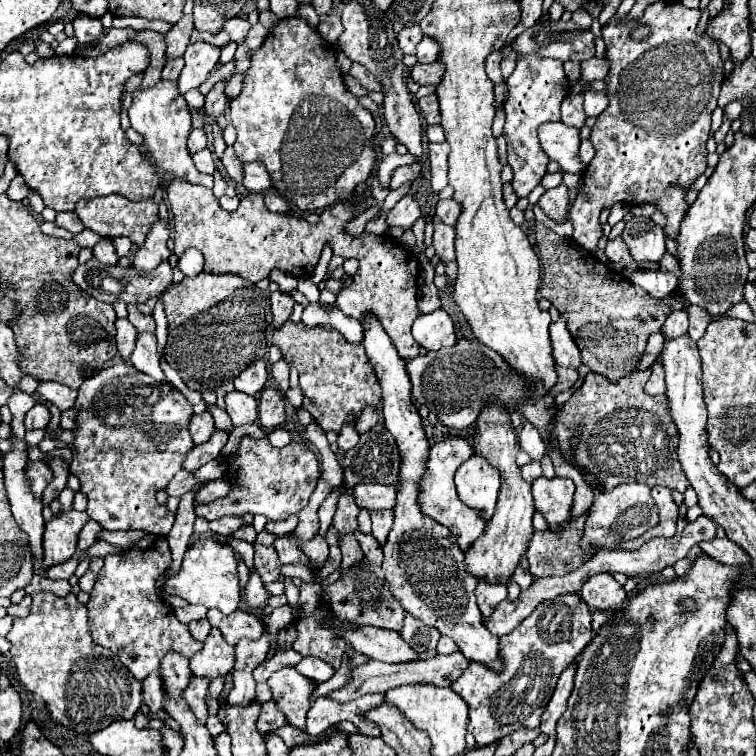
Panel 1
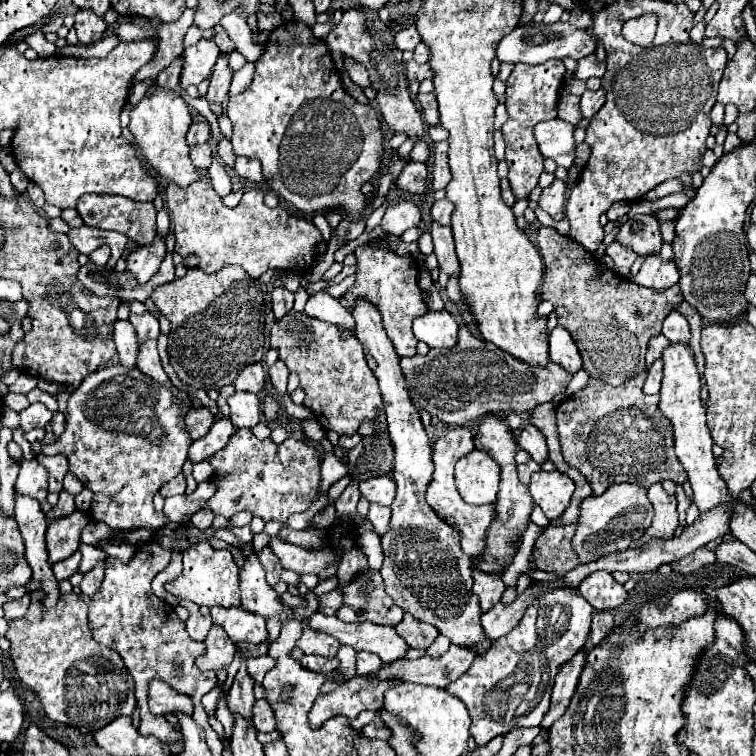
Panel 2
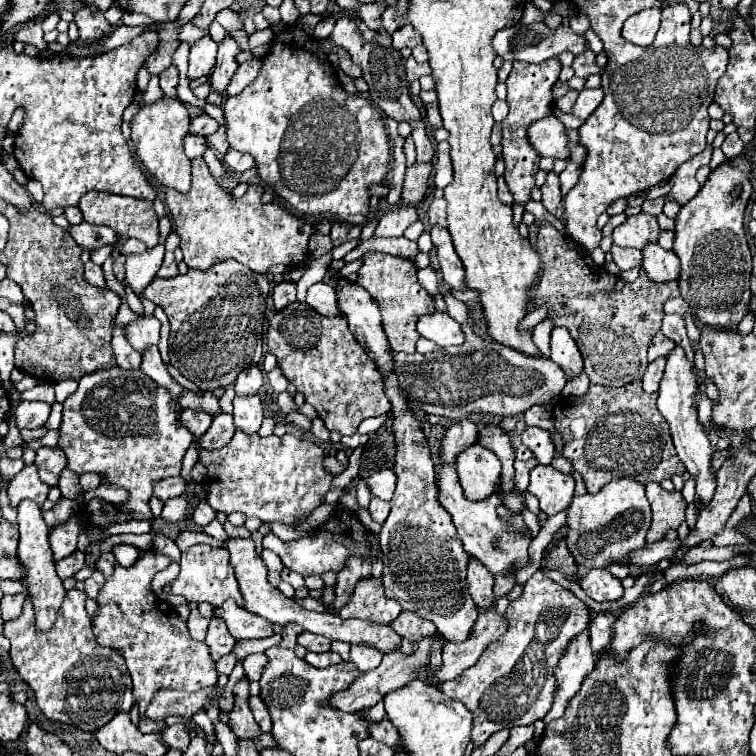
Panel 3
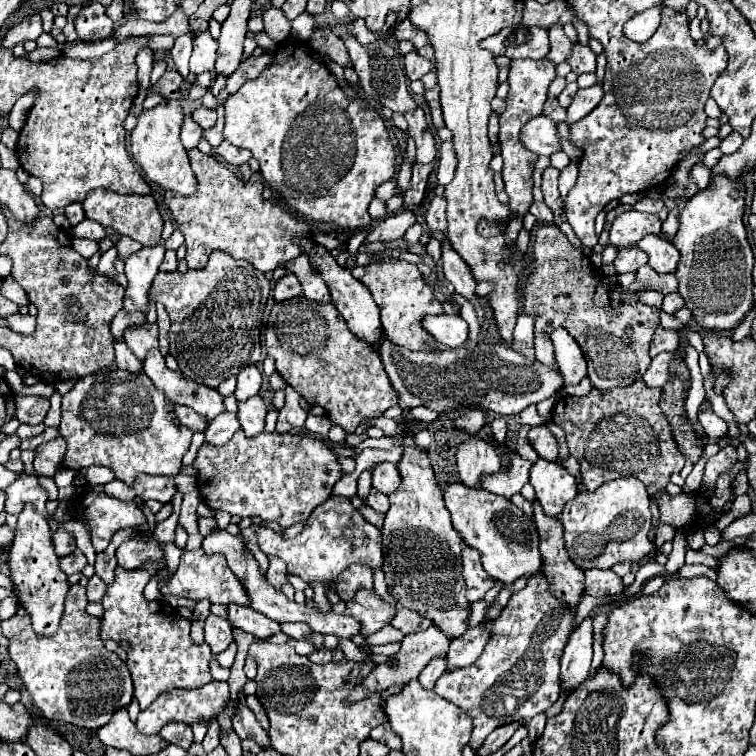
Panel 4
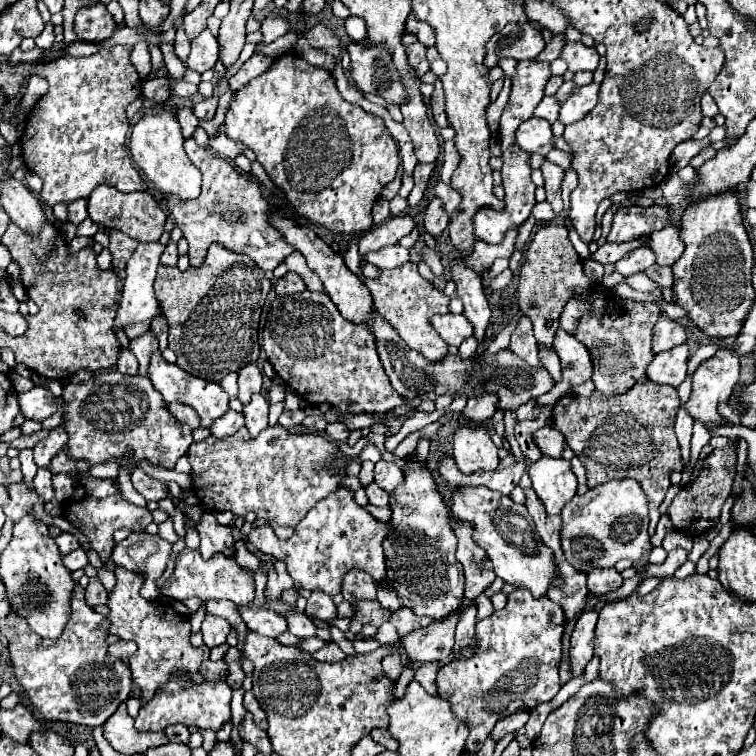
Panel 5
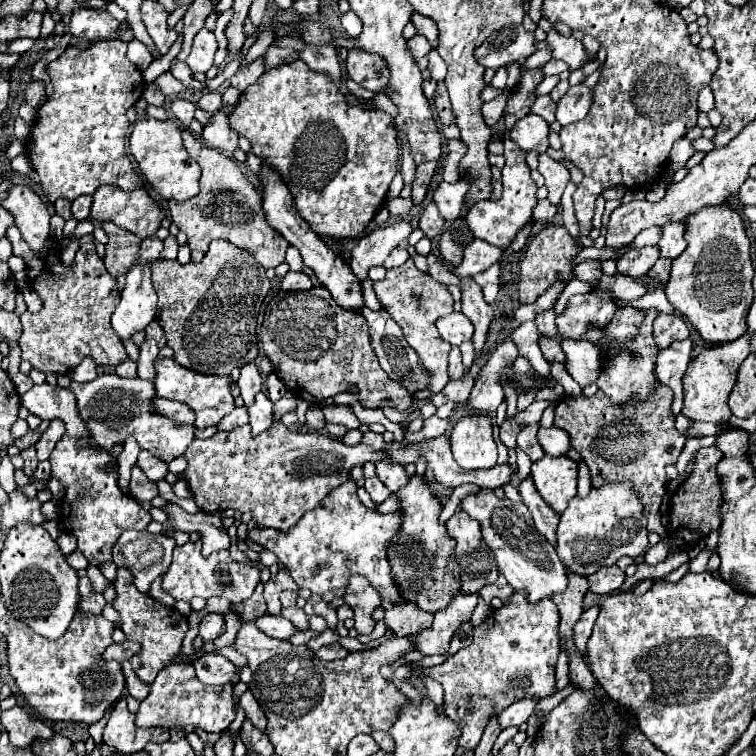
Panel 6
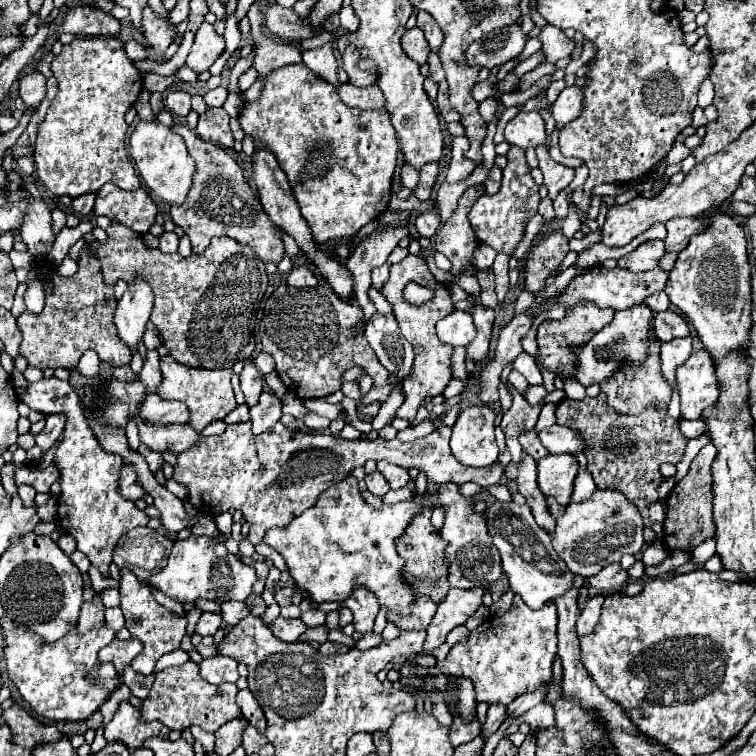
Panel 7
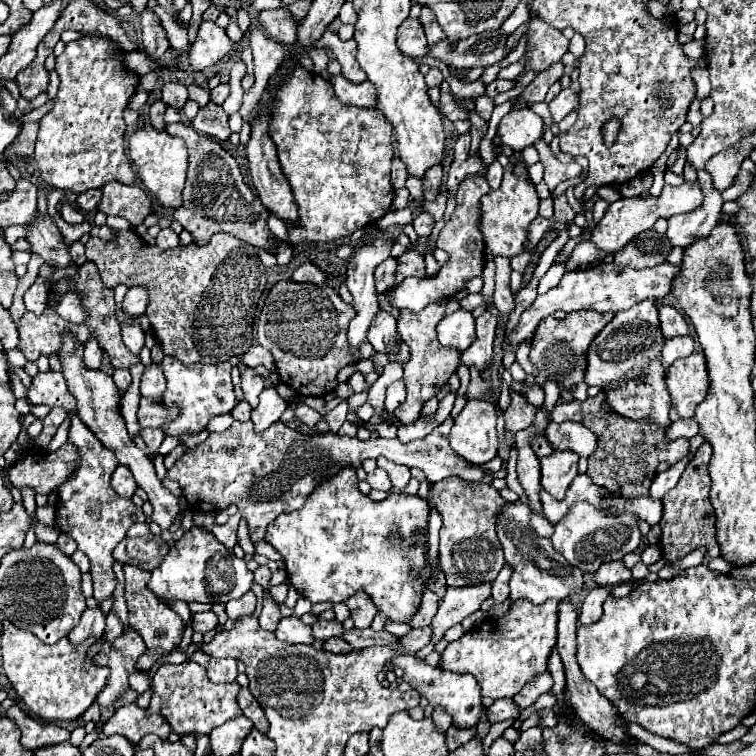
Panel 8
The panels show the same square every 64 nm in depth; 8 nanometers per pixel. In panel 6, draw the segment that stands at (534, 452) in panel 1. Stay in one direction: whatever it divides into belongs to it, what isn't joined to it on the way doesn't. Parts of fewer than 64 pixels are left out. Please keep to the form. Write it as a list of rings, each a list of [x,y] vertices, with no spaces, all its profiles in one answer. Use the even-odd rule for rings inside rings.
[[[556,426],[540,428],[538,430],[538,442],[544,448],[544,452],[550,456],[562,456],[572,448],[568,432],[564,432],[562,428],[556,428]]]

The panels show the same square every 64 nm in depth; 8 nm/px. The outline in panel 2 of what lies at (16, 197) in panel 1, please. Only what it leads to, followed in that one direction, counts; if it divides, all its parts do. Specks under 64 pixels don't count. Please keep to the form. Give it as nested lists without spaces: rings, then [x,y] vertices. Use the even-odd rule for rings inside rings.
[[[17,167],[11,174],[10,174],[10,181],[16,191],[20,194],[23,194],[27,189],[30,181],[26,178],[23,172]]]

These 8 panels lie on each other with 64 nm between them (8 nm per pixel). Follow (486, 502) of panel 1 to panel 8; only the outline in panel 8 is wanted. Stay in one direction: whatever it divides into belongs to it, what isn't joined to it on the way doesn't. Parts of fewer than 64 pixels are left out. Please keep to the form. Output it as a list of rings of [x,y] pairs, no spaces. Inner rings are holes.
[[[468,400],[454,418],[450,432],[452,450],[470,464],[486,464],[496,456],[496,410],[488,400]]]

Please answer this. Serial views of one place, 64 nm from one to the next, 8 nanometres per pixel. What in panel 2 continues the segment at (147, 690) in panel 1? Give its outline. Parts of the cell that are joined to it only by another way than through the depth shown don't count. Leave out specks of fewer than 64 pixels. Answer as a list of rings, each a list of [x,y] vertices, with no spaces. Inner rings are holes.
[[[154,680],[150,684],[150,694],[148,694],[148,708],[154,716],[166,716],[168,712],[184,712],[184,714],[192,714],[194,712],[194,702],[190,700],[190,696],[174,692],[168,684],[164,684],[162,680]]]

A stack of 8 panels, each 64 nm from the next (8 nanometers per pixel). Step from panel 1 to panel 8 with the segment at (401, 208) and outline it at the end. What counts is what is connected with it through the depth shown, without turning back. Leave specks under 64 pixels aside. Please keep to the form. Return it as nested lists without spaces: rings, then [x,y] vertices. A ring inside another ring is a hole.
[[[376,236],[372,242],[368,242],[362,248],[358,248],[352,254],[350,262],[348,262],[348,272],[346,272],[346,276],[348,276],[348,290],[352,294],[352,306],[356,310],[356,316],[348,324],[348,344],[350,344],[354,354],[358,354],[360,344],[366,340],[366,332],[370,328],[370,320],[374,320],[374,316],[376,316],[376,312],[380,308],[378,306],[378,292],[374,288],[374,268],[382,260],[386,260],[390,256],[390,248],[392,248],[392,240],[388,240],[384,236]]]

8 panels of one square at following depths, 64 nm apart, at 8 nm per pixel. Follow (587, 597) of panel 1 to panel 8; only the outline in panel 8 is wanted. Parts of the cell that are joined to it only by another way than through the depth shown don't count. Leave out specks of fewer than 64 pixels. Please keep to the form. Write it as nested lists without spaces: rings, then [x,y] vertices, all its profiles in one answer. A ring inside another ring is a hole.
[[[622,560],[606,562],[594,574],[594,582],[600,586],[616,586],[616,584],[624,584],[630,580],[632,580],[630,568],[626,568],[626,564]]]

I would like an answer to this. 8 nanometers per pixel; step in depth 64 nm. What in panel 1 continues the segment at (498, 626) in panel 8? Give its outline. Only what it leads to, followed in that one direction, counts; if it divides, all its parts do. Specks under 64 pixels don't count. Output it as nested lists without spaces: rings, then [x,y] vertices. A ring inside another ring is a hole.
[[[578,594],[556,596],[556,600],[546,600],[538,604],[538,608],[526,620],[522,620],[522,624],[516,630],[500,638],[498,656],[502,656],[502,672],[490,672],[484,664],[474,664],[474,662],[464,670],[464,674],[450,688],[456,694],[460,694],[470,708],[468,732],[474,734],[478,746],[488,746],[518,728],[536,728],[540,724],[542,712],[550,702],[558,676],[592,640],[590,622],[592,622],[592,612],[588,604],[580,600]]]

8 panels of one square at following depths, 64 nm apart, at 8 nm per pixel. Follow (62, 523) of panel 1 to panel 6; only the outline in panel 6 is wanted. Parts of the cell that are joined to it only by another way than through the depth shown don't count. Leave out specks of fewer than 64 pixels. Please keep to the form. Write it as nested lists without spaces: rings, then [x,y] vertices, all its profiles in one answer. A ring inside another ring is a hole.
[[[62,532],[56,542],[58,542],[58,546],[62,548],[62,552],[64,552],[66,556],[76,550],[76,540],[74,540],[74,536],[72,536],[70,532]]]

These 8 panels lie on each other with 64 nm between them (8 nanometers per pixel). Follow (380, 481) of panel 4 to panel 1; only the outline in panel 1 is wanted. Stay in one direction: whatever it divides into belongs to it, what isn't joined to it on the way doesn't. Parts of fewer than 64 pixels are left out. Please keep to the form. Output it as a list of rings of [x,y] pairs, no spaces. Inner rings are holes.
[[[358,484],[354,488],[354,500],[368,512],[392,510],[396,504],[396,488],[390,484]]]

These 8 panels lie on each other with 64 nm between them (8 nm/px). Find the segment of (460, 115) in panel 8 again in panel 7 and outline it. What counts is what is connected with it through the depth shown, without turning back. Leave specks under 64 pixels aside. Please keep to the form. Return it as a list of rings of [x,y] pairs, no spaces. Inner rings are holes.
[[[442,80],[438,86],[440,86],[440,90],[438,90],[436,102],[438,102],[438,112],[440,112],[440,116],[442,116],[446,122],[460,122],[462,116],[458,116],[458,112],[452,108],[452,104],[450,104],[450,100],[448,100],[448,84],[446,84],[446,80]]]

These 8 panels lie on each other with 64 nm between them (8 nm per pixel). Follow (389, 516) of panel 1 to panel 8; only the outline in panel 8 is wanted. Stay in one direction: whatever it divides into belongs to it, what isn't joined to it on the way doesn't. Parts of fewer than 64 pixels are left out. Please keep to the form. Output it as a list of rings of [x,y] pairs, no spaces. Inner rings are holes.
[[[376,468],[374,472],[370,472],[366,482],[368,482],[374,490],[390,492],[390,488],[392,488],[392,484],[390,484],[390,476],[386,476],[386,472],[382,472],[382,468]]]

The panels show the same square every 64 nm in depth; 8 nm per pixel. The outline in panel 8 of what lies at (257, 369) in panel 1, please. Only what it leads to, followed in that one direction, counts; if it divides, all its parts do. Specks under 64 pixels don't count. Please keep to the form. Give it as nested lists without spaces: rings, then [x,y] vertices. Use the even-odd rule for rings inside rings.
[[[248,368],[244,374],[242,374],[242,392],[244,392],[244,400],[248,404],[252,404],[252,408],[258,404],[258,394],[264,390],[266,382],[262,376],[254,374],[252,368]]]

